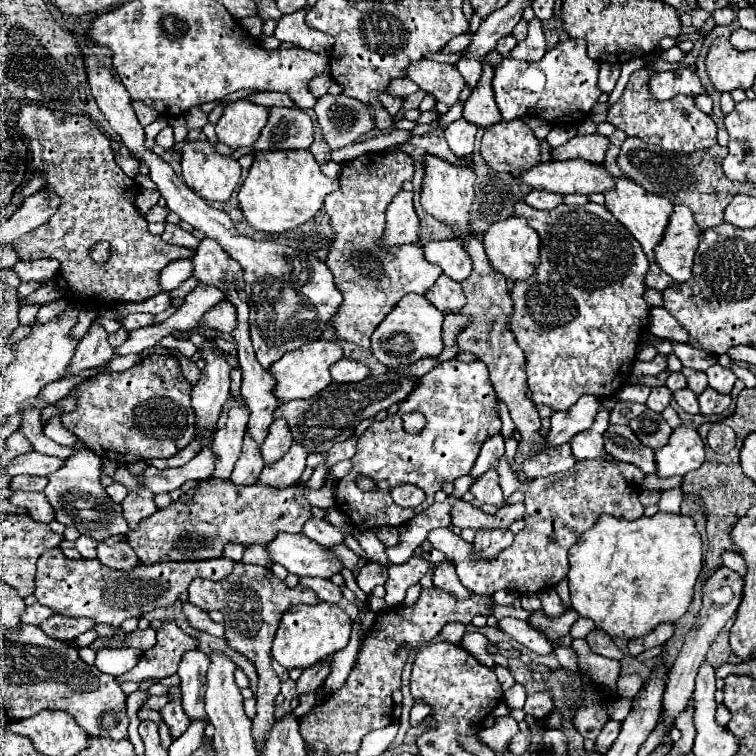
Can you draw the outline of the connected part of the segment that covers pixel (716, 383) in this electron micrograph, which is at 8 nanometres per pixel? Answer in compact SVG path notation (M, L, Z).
M713 364L711 368L707 368L705 374L709 378L709 386L721 394L729 394L733 390L735 380L737 380L737 376L729 368L723 368L719 364Z

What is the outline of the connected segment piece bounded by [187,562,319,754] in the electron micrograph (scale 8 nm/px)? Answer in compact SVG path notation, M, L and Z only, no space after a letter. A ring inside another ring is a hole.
M235 562L235 570L231 576L223 578L223 582L211 582L207 578L195 578L191 582L189 590L189 602L199 606L201 610L219 610L225 616L225 628L227 628L227 644L241 654L245 654L259 672L259 686L257 686L257 716L253 718L253 738L257 744L257 750L261 754L261 742L275 722L273 716L273 706L275 706L275 696L279 694L281 680L271 668L271 642L279 624L281 614L295 604L317 604L319 598L313 590L297 584L295 588L289 588L283 580L279 580L269 568L255 566L255 564L243 564Z

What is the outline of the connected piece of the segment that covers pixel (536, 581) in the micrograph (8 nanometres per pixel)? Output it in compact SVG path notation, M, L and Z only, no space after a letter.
M503 456L503 462L497 466L499 482L504 498L521 490L525 494L525 528L515 534L513 544L507 550L501 550L497 558L487 560L473 550L473 544L465 542L451 528L437 528L429 532L429 542L433 548L441 550L445 558L455 562L459 580L475 594L493 596L497 590L509 590L515 594L535 594L547 586L555 586L569 570L567 550L577 542L577 538L589 530L601 514L611 514L615 518L637 520L643 516L643 506L639 502L639 488L629 484L619 468L607 460L581 460L575 468L563 474L551 474L547 478L537 478L521 482L517 472Z

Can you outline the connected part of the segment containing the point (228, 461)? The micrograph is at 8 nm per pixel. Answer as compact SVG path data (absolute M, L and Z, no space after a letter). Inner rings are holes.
M229 398L229 402L223 406L223 414L219 418L219 432L215 434L215 470L211 478L229 480L231 470L241 454L241 444L247 428L247 406L245 402L235 402Z

